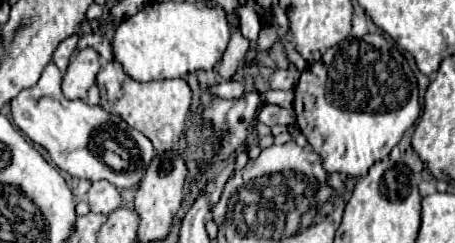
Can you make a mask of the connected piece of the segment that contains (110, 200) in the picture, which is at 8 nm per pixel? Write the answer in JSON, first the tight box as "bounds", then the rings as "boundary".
{"bounds":[87,181,121,215],"boundary":[[[95,181],[87,193],[89,197],[89,207],[93,213],[103,213],[109,215],[121,205],[121,197],[115,185],[109,181]]]}

